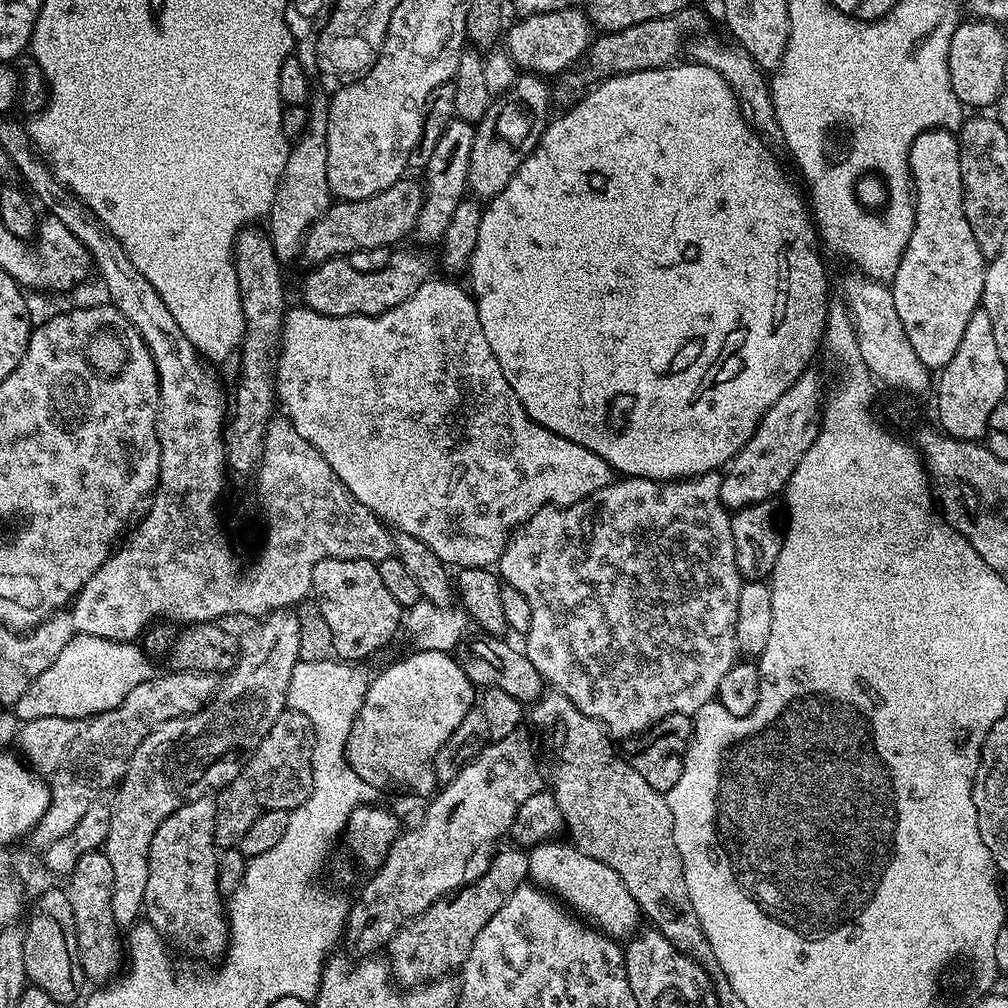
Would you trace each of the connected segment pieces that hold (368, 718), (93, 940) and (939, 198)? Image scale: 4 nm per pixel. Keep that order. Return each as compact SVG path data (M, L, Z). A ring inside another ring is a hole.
M413 651L413 656L400 660L380 672L369 683L368 692L356 721L348 731L348 764L373 789L397 788L400 792L413 792L416 796L431 797L437 791L436 755L438 750L458 730L458 722L477 699L478 692L468 675L462 670L459 659L447 652Z
M102 850L82 854L66 880L67 907L72 908L70 924L74 929L74 951L78 957L78 968L83 979L93 980L96 986L117 979L118 973L126 964L122 932L112 909L113 890L114 870L110 867L110 858Z
M931 128L918 134L908 155L915 199L915 226L910 242L903 252L902 262L890 282L898 318L905 327L906 336L914 352L929 370L939 370L949 364L962 342L966 325L983 301L987 259L978 248L966 219L964 191L962 190L961 156L959 137L946 128Z

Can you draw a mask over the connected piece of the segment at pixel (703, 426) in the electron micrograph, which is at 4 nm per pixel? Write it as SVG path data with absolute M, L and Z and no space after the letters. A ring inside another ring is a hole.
M676 62L676 63L673 63L673 64L672 64L672 65L671 65L671 66L669 66L669 67L667 67L667 68L651 68L651 69L650 69L650 70L642 70L642 71L641 71L641 72L628 72L628 73L626 73L626 74L625 74L625 75L624 75L624 76L609 76L609 77L607 77L607 78L604 78L604 79L601 79L601 80L600 80L600 81L599 81L599 83L600 83L600 85L598 85L598 86L597 86L597 88L596 88L596 89L594 89L594 90L593 90L593 92L592 92L592 93L590 93L590 94L589 94L589 96L587 96L587 94L584 94L584 95L581 95L581 96L580 96L580 97L579 97L579 99L577 99L577 100L576 100L576 101L575 101L575 103L573 103L573 104L576 104L576 103L577 103L577 104L576 104L576 105L574 105L574 106L573 106L573 108L572 108L572 109L570 109L570 110L569 110L569 112L564 112L564 113L562 113L562 114L561 114L561 116L560 116L560 117L558 117L558 118L557 118L557 120L556 120L556 117L555 117L555 119L553 119L553 120L552 120L552 121L551 121L551 123L549 123L549 125L548 125L548 127L547 127L547 128L545 128L545 130L544 130L544 132L543 132L543 134L542 134L542 135L541 135L541 136L540 136L540 143L539 143L539 144L537 144L537 146L536 146L536 149L535 149L535 150L534 150L534 151L532 151L532 153L531 153L531 154L530 154L530 155L528 155L528 156L527 156L527 158L525 158L525 159L524 159L524 161L523 161L523 162L522 162L522 166L521 166L521 167L520 167L520 169L519 169L519 170L517 170L517 172L516 172L516 173L515 173L515 174L514 174L514 178L510 178L510 182L509 182L509 183L508 183L508 185L507 185L507 186L506 186L506 190L502 190L502 194L498 194L498 195L497 195L497 196L495 196L495 197L494 197L494 199L492 199L492 200L489 200L489 201L487 201L487 204L486 204L486 207L485 207L485 208L484 208L484 209L483 209L483 211L481 211L481 214L480 214L480 225L479 225L479 226L478 226L478 246L474 246L474 254L473 254L473 255L472 255L472 262L471 262L471 265L470 265L470 277L471 277L471 276L472 276L472 288L471 288L471 287L470 287L470 290L471 290L471 293L472 293L472 294L473 294L473 295L474 295L474 299L475 299L475 302L476 302L476 309L477 309L477 310L478 310L478 318L479 318L479 319L480 319L480 321L481 321L481 322L482 322L482 330L486 330L486 342L490 342L490 350L494 350L494 358L498 358L498 366L502 366L502 374L506 374L506 382L510 382L510 386L511 386L511 387L512 387L512 389L513 389L513 390L514 390L514 394L518 394L518 398L519 398L519 399L520 399L520 401L521 401L521 402L522 402L522 406L523 406L523 407L524 407L524 409L525 409L525 410L526 410L526 414L527 414L527 415L528 415L528 419L530 419L530 420L533 420L533 421L534 421L534 422L538 422L538 423L539 423L539 424L541 424L541 425L542 425L542 426L546 426L546 430L550 430L550 431L551 431L551 432L555 432L555 433L556 433L556 435L557 435L557 436L564 436L564 437L565 437L565 438L566 438L566 439L568 439L568 440L573 440L573 441L574 441L574 442L578 442L578 443L579 443L579 444L581 444L581 445L582 445L582 446L586 446L586 450L590 450L590 451L591 451L591 452L593 452L593 453L594 453L594 454L596 454L596 455L600 455L600 456L601 456L601 457L602 457L602 459L604 459L604 460L605 460L605 462L606 462L606 463L608 463L608 464L609 464L609 466L610 466L610 468L611 468L611 469L613 469L613 470L615 470L615 471L616 471L616 472L617 472L617 473L620 473L620 474L623 474L623 475L624 475L624 476L625 476L625 477L630 477L630 476L641 476L641 477L642 477L642 478L646 478L646 479L647 479L647 480L658 480L658 481L661 481L661 482L671 482L671 481L673 481L673 480L683 480L683 479L685 479L685 478L691 478L691 477L693 477L693 476L701 476L701 474L703 474L703 472L714 472L714 471L717 471L717 470L720 470L720 469L723 469L723 468L724 468L724 467L725 467L725 465L727 465L727 464L728 464L728 463L729 463L729 462L731 462L731 460L733 460L733 458L735 458L735 456L737 456L737 454L739 454L739 452L740 452L740 451L741 451L741 450L742 450L742 446L746 446L746 442L747 442L747 441L748 441L748 439L749 439L749 438L751 438L751 436L752 436L752 435L754 435L754 434L755 434L755 433L756 433L756 427L758 427L758 426L759 426L759 424L760 424L760 420L761 420L761 419L762 419L762 418L763 418L763 416L764 416L764 415L765 415L765 414L766 414L766 410L770 410L770 406L771 406L771 405L772 405L772 404L773 404L773 403L774 403L774 402L778 402L778 398L782 398L782 394L786 394L786 390L787 390L787 389L788 389L788 387L790 387L790 386L791 386L791 384L792 384L792 381L793 381L793 377L795 377L795 376L796 376L796 375L797 375L797 372L798 372L798 369L799 369L799 368L800 368L800 367L801 367L801 365L800 365L800 366L799 366L799 364L800 364L800 363L802 363L802 362L803 362L803 360L804 360L804 332L816 332L816 334L820 334L820 333L823 333L823 331L824 331L824 327L826 327L826 325L828 325L828 310L829 310L829 307L830 307L830 299L829 299L829 300L828 300L828 272L827 272L827 270L826 270L826 269L824 269L824 260L823 260L823 258L822 258L822 257L820 257L820 248L819 248L819 246L818 246L818 245L816 245L816 238L817 238L817 242L818 242L818 228L817 228L817 225L816 225L816 224L815 224L815 223L814 223L814 216L813 216L813 213L812 213L812 212L811 212L811 211L810 211L810 208L809 208L809 205L808 205L808 204L807 204L807 203L806 203L806 200L805 200L805 197L804 197L804 200L803 200L803 198L802 198L802 197L800 197L800 192L799 192L799 190L798 190L798 189L796 189L796 188L795 188L795 186L794 186L794 185L792 185L792 180L791 180L791 178L790 178L790 177L788 177L788 176L787 176L787 174L786 174L786 173L784 173L784 168L783 168L783 166L782 166L782 165L780 165L780 164L779 164L779 162L778 162L778 161L776 161L776 156L775 156L775 154L774 154L774 153L772 153L772 152L771 152L771 150L770 150L770 149L768 149L768 148L767 148L767 146L766 146L766 145L764 145L764 143L766 143L766 140L765 140L765 137L764 137L764 136L763 136L763 135L761 135L761 133L760 133L760 132L759 132L759 131L757 131L757 129L756 129L756 128L755 128L755 127L753 127L753 125L752 125L752 124L751 124L751 123L750 123L750 121L749 121L749 119L748 119L748 117L747 117L747 115L746 115L746 113L745 113L745 111L744 111L744 109L743 109L743 107L742 107L742 105L741 105L741 103L740 103L740 99L739 99L739 98L737 98L737 96L736 96L736 95L735 95L735 94L734 94L734 90L733 90L733 89L732 89L732 88L731 88L731 87L730 87L730 85L728 85L728 83L727 83L727 82L726 82L726 78L722 78L722 74L718 74L718 73L717 73L717 72L715 72L715 71L714 71L714 70L713 70L713 69L712 69L712 68L711 68L711 67L710 67L710 66L706 66L706 65L705 65L705 64L697 64L697 63L695 63L695 62L687 62L687 63L688 63L688 64L680 64L680 63L681 63L681 62Z

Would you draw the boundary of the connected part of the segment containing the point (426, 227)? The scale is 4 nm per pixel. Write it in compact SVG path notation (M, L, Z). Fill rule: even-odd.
M453 118L442 130L438 138L438 146L434 146L434 154L430 154L430 162L426 169L426 191L422 210L418 214L418 222L414 229L415 239L428 244L431 240L439 241L444 235L446 226L450 226L450 218L454 218L454 210L460 201L465 199L468 186L468 167L470 166L470 150L474 150L475 127L465 120Z

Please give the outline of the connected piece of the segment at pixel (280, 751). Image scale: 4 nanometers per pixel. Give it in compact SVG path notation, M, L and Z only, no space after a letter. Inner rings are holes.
M286 710L277 718L274 726L270 726L266 738L262 738L262 742L252 753L248 763L238 774L238 778L234 778L234 782L230 782L225 788L220 789L215 797L216 843L221 849L237 847L242 834L246 834L246 830L250 830L250 822L254 822L254 818L258 818L263 812L291 810L302 802L306 802L306 798L310 798L312 793L312 737L310 722L306 718L306 714L301 712Z

